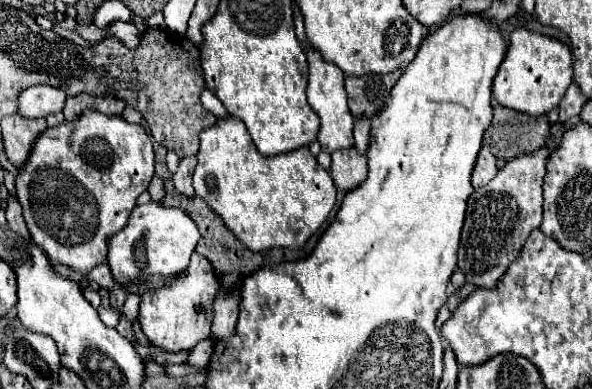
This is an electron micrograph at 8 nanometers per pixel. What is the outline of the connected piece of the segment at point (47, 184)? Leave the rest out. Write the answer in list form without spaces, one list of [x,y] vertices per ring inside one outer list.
[[[92,110],[76,122],[46,128],[46,132],[34,142],[26,166],[16,176],[16,190],[32,240],[48,252],[52,262],[66,264],[86,278],[90,270],[106,262],[108,240],[126,226],[128,214],[136,206],[136,198],[148,188],[152,176],[154,150],[146,130],[128,124],[124,118],[108,118],[106,114],[96,114],[96,110]]]

